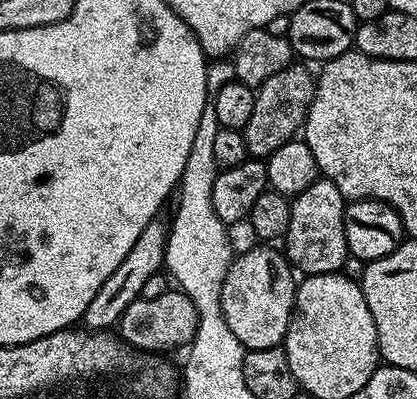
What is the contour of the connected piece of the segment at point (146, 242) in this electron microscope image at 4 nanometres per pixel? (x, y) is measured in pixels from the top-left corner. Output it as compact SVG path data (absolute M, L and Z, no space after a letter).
M157 219L146 223L142 235L138 235L134 247L130 247L130 255L126 255L126 259L122 259L122 263L118 263L114 275L110 275L110 279L106 279L106 283L102 283L102 287L98 287L98 295L94 295L94 299L90 299L90 307L86 307L82 318L85 330L108 331L119 322L126 307L130 307L130 303L134 303L141 296L140 292L142 286L146 284L146 279L150 279L150 275L164 269L167 238L168 227L163 220Z

